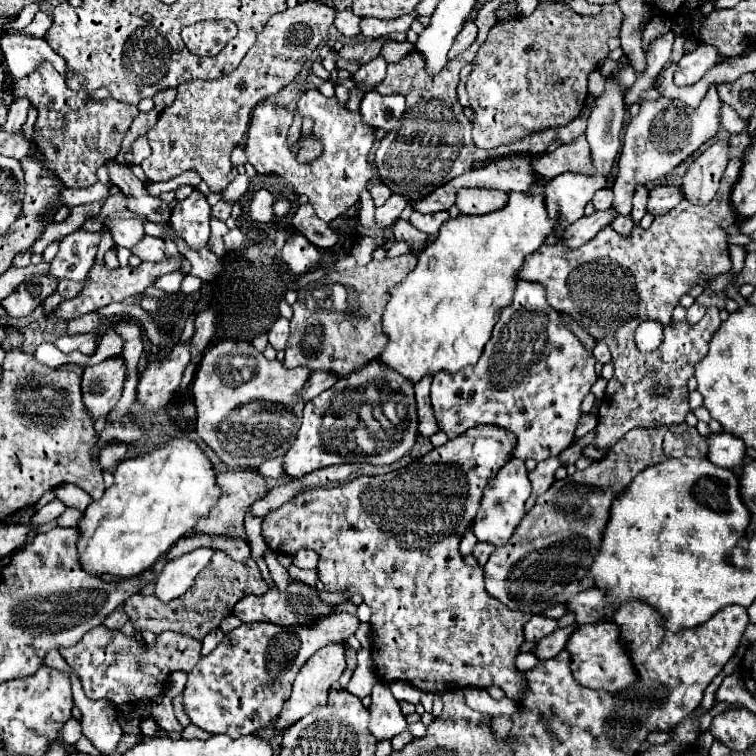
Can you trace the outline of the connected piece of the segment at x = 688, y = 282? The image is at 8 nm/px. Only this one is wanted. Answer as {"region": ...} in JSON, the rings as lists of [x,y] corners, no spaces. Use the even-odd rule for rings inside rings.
{"region":[[[728,196],[714,198],[708,204],[692,204],[690,200],[682,200],[674,206],[668,214],[656,216],[650,228],[634,226],[630,236],[618,234],[612,226],[602,228],[592,240],[588,240],[580,248],[566,248],[564,240],[558,240],[554,246],[542,244],[534,256],[526,258],[522,266],[522,280],[534,280],[546,284],[548,302],[554,310],[570,314],[582,328],[594,336],[596,340],[604,342],[612,352],[614,362],[614,376],[606,386],[606,394],[602,398],[598,410],[598,426],[596,426],[596,440],[584,450],[586,456],[602,460],[608,450],[632,428],[654,428],[666,424],[680,424],[688,414],[688,378],[694,376],[694,364],[700,362],[708,352],[708,342],[712,332],[722,324],[720,310],[709,307],[698,324],[674,324],[672,310],[676,308],[678,300],[688,294],[688,290],[696,284],[698,276],[704,272],[706,278],[728,272],[732,268],[730,252],[728,252],[728,232],[726,226],[738,224],[738,214]],[[644,320],[658,320],[664,324],[664,340],[658,350],[650,354],[642,354],[634,342],[634,330]]]}

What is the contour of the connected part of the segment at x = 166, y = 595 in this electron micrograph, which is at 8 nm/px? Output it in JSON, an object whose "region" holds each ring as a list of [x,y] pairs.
{"region":[[[196,548],[194,552],[170,560],[156,582],[154,594],[162,598],[162,602],[170,602],[182,596],[192,586],[198,572],[204,570],[206,564],[212,560],[214,552],[214,548]]]}

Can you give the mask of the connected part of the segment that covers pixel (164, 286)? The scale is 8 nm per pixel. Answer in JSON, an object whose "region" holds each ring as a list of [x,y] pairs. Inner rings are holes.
{"region":[[[176,270],[176,272],[172,272],[172,274],[166,274],[166,276],[158,278],[158,280],[154,282],[154,286],[156,286],[158,290],[178,294],[178,292],[180,292],[180,284],[182,284],[182,280],[184,280],[184,276],[186,276],[186,272]]]}

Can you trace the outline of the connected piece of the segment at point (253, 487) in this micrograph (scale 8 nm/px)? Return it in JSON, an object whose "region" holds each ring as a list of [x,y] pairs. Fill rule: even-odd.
{"region":[[[226,470],[226,472],[220,472],[218,474],[218,484],[222,486],[224,494],[222,498],[218,500],[218,504],[210,510],[208,516],[204,516],[202,520],[198,520],[196,524],[196,532],[200,534],[220,534],[220,536],[240,536],[240,538],[246,538],[244,534],[244,516],[248,512],[248,508],[252,506],[254,500],[258,498],[264,498],[268,494],[268,484],[266,484],[266,478],[258,472],[258,470]]]}

